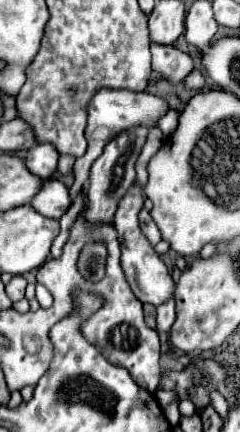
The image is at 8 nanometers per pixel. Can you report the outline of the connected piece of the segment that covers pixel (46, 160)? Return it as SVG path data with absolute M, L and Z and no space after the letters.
M41 144L41 146L33 146L25 158L25 164L27 168L39 176L41 180L45 178L51 178L55 168L57 168L57 150L55 146L49 146L49 144Z

